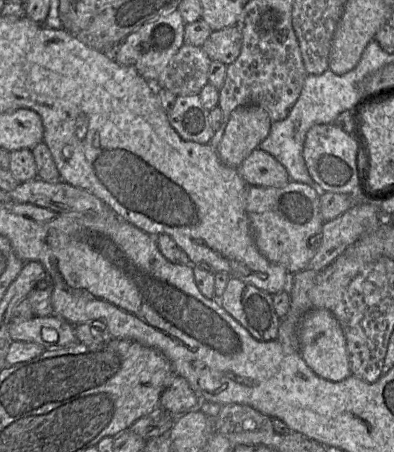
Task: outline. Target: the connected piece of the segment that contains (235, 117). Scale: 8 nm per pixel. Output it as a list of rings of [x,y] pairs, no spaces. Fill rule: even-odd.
[[[258,105],[237,107],[232,111],[222,140],[216,149],[221,162],[238,168],[270,133],[272,120]]]

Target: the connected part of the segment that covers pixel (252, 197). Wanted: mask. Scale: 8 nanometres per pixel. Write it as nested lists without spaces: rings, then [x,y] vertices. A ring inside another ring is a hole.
[[[296,181],[283,187],[250,185],[247,189],[246,213],[255,245],[265,258],[283,266],[290,275],[307,268],[316,253],[310,239],[321,234],[325,222],[320,212],[320,192],[315,185]]]

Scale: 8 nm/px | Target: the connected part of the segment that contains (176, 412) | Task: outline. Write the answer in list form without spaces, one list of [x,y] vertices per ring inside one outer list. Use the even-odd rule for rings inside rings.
[[[180,375],[171,377],[171,383],[160,396],[160,408],[173,416],[180,416],[195,409],[200,402],[188,381]]]

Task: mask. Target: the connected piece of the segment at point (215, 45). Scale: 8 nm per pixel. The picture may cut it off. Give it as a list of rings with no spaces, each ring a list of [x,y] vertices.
[[[238,26],[213,31],[201,46],[211,61],[225,65],[233,63],[240,54],[242,35]]]

